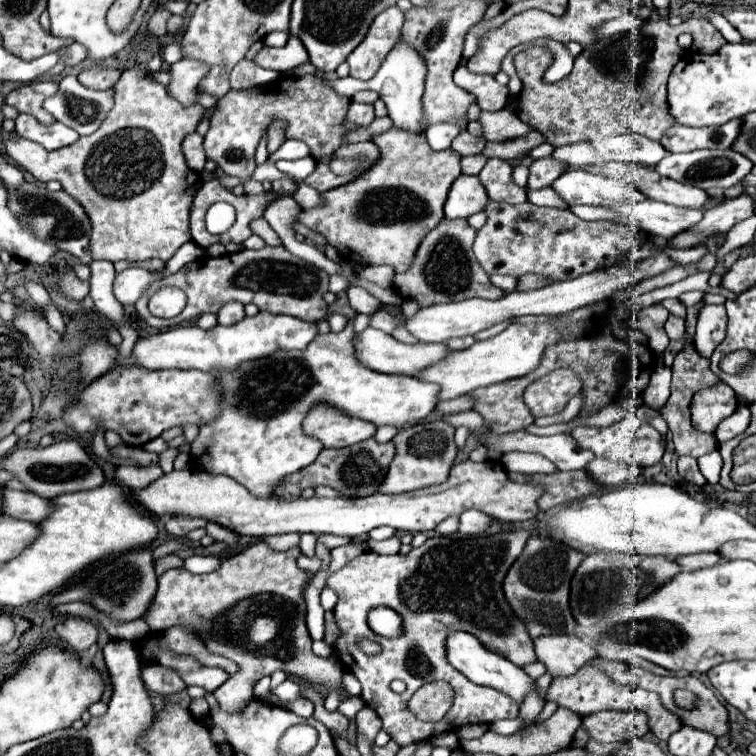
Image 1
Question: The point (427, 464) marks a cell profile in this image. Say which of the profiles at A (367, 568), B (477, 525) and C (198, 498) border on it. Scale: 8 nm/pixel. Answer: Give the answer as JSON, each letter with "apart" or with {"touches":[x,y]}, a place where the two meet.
{"A":"apart","B":"apart","C":{"touches":[421,487]}}

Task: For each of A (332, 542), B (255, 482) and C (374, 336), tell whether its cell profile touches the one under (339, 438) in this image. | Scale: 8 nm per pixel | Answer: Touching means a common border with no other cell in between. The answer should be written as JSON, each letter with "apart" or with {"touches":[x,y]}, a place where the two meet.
{"A":"apart","B":{"touches":[334,407]},"C":"apart"}

